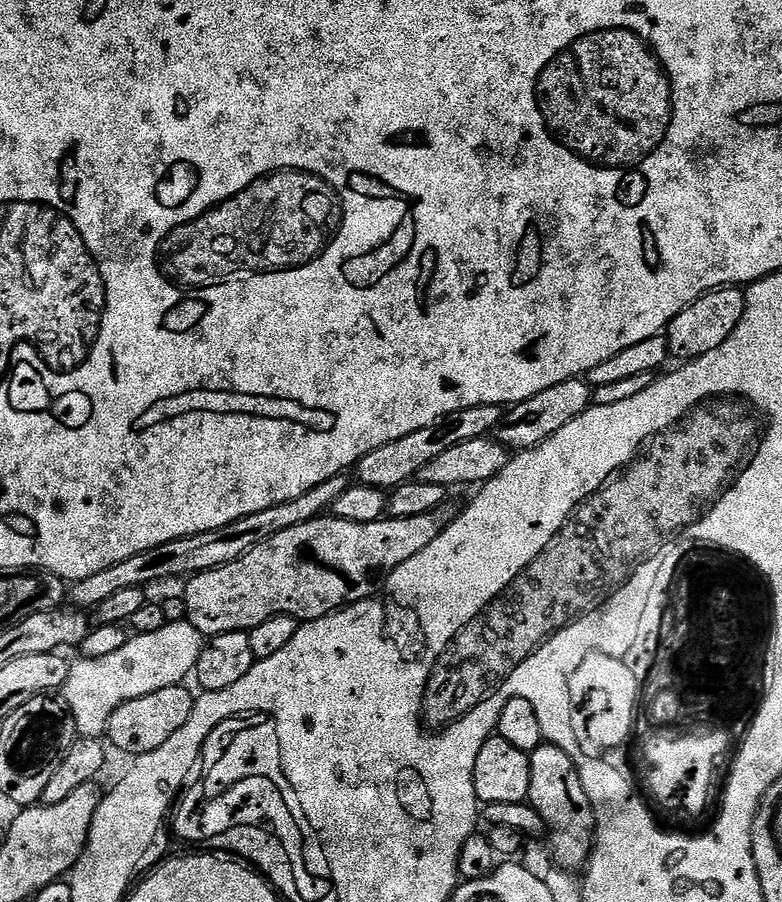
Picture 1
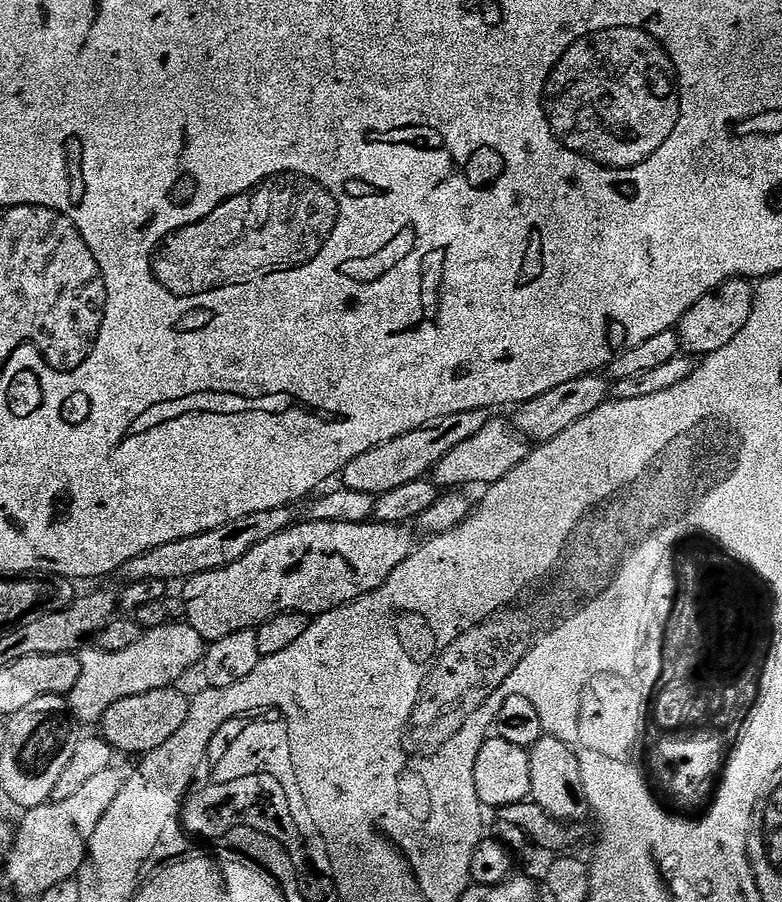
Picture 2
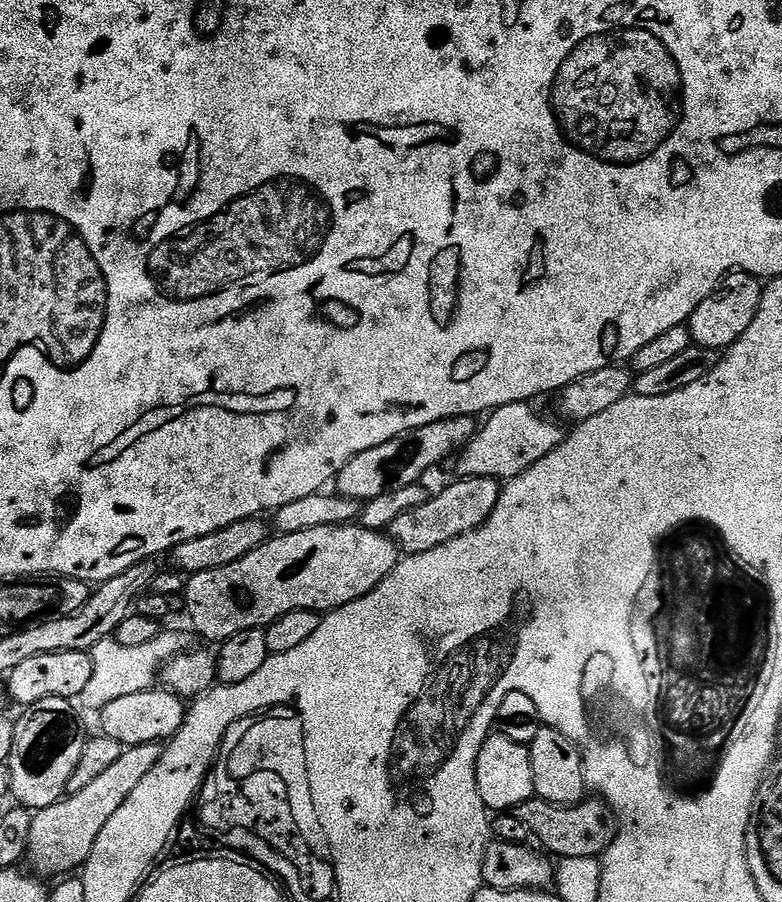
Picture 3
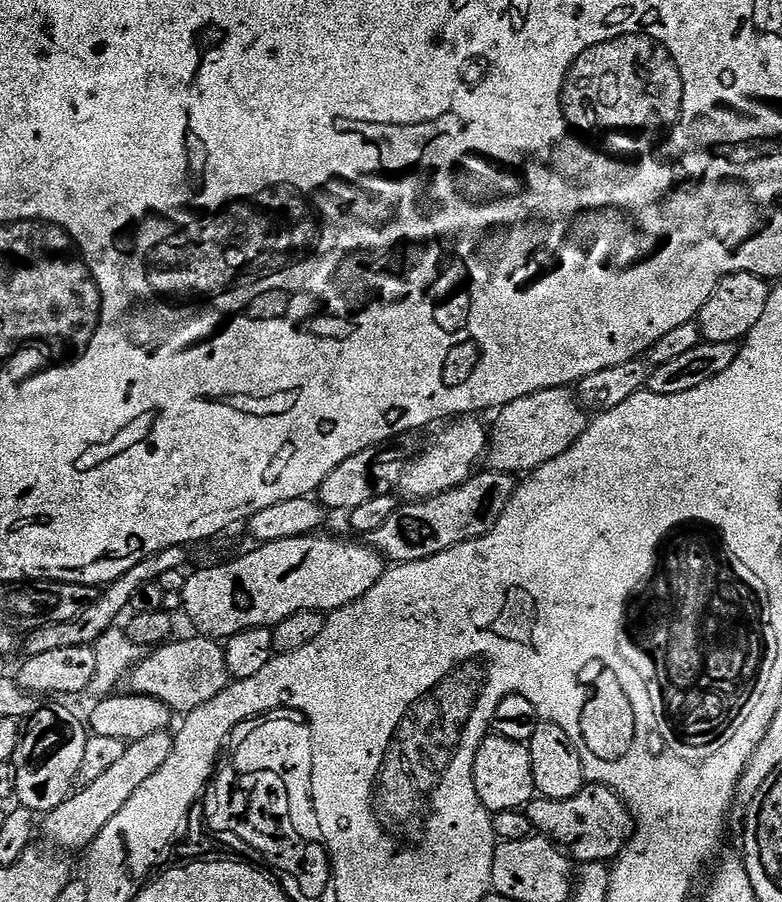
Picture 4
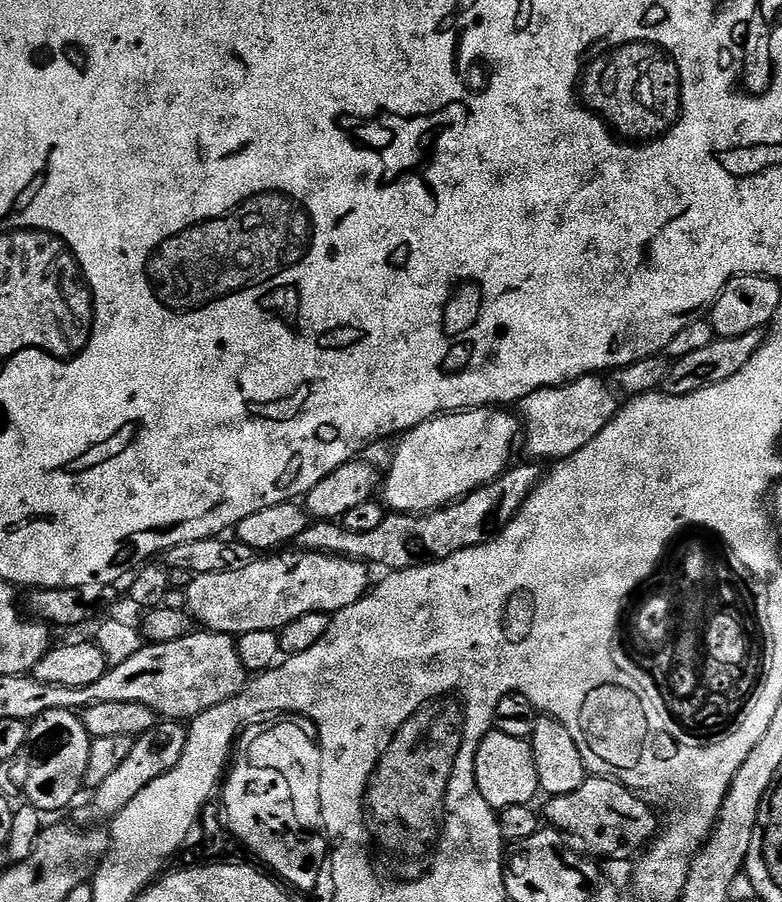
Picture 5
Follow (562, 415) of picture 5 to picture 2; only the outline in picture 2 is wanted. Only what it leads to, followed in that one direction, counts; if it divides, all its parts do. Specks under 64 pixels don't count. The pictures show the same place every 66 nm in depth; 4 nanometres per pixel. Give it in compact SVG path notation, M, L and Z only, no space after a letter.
M489 418L486 426L482 426L482 431L474 434L467 442L462 442L459 446L454 446L446 458L437 462L432 469L430 476L441 489L444 490L464 490L467 484L481 484L487 486L506 478L514 466L518 466L530 451L530 442L516 428L515 423L504 420Z

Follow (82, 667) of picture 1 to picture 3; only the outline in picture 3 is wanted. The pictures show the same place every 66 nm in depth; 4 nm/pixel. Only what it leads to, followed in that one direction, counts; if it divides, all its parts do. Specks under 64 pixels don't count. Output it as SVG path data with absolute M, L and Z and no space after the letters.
M161 631L150 642L143 646L122 646L114 638L98 642L92 647L92 666L90 682L86 682L86 688L82 690L79 699L88 708L99 710L110 706L117 698L126 698L126 694L138 694L149 691L152 684L157 683L162 669L168 661L174 659L185 651L186 644L176 632Z

